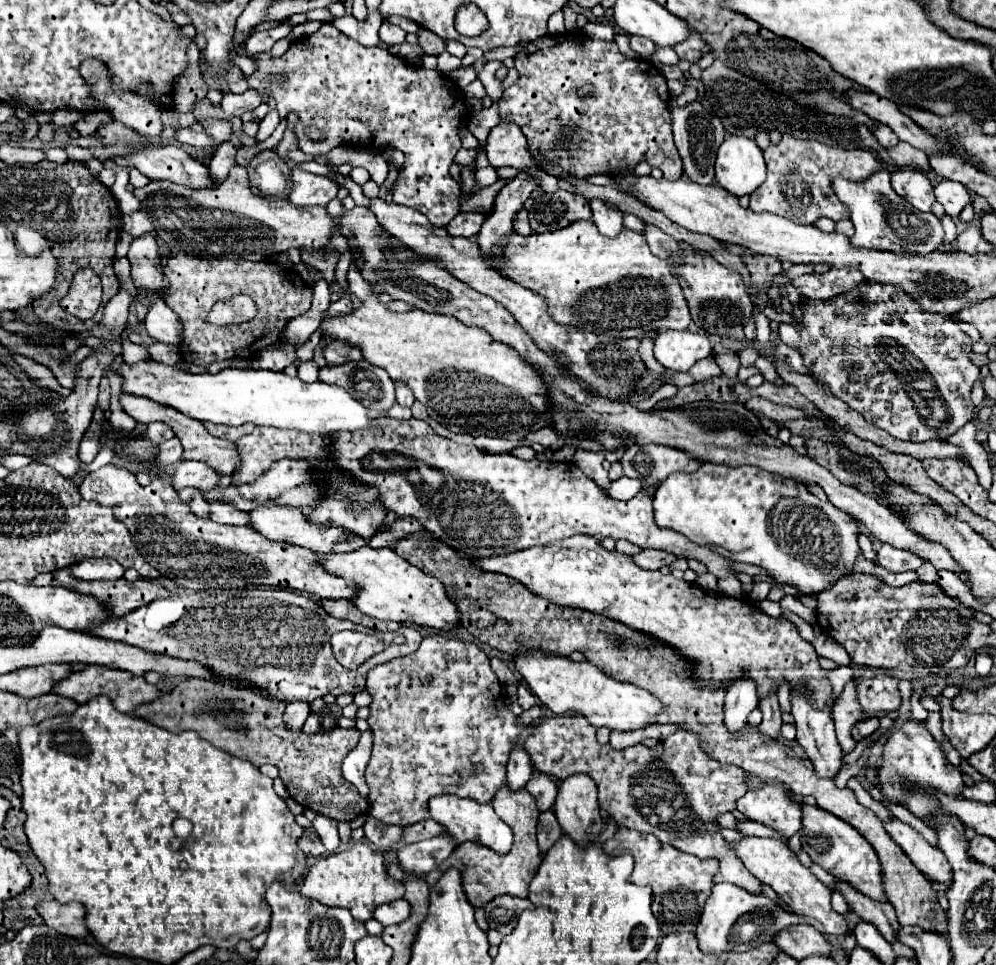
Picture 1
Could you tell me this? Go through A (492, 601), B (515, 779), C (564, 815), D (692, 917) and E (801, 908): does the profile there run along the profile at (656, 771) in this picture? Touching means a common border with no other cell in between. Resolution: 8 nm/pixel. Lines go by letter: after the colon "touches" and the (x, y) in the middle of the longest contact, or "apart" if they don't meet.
A: touches (701, 745)
B: touches (530, 757)
C: touches (592, 780)
D: touches (675, 848)
E: touches (744, 864)

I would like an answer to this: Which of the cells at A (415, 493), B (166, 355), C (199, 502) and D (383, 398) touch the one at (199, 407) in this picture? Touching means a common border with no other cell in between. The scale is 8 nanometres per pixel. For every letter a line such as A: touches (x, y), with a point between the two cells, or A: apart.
A: touches (347, 431)
B: touches (162, 362)
C: apart
D: touches (346, 392)

